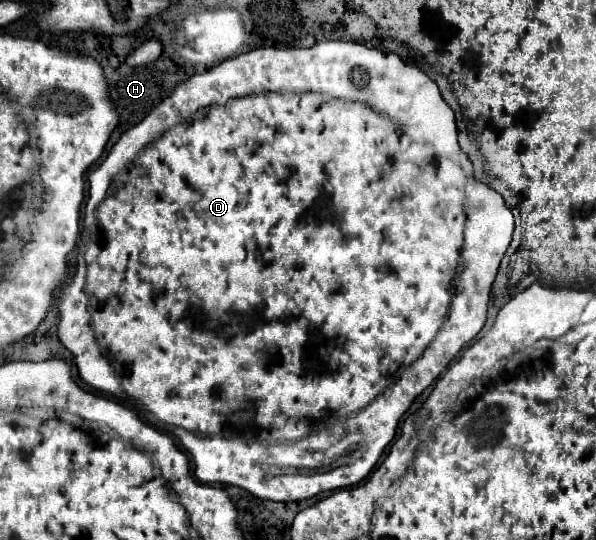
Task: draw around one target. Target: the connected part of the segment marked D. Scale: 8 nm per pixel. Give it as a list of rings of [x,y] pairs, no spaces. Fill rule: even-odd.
[[[356,16],[356,26],[358,26],[358,30],[360,30],[360,40],[329,40],[329,41],[321,41],[316,44],[316,46],[312,46],[312,48],[276,48],[276,46],[261,46],[256,48],[256,50],[250,50],[250,52],[246,52],[246,54],[240,54],[240,56],[236,56],[236,58],[228,58],[228,60],[224,60],[224,62],[220,62],[218,66],[214,66],[214,68],[210,68],[210,70],[206,70],[204,74],[194,74],[192,78],[188,78],[188,80],[184,80],[184,82],[180,82],[180,84],[176,84],[176,88],[172,90],[172,94],[168,96],[168,98],[164,98],[142,122],[138,122],[136,126],[132,126],[130,130],[126,130],[126,132],[122,132],[122,136],[118,138],[118,142],[110,148],[110,152],[108,152],[108,156],[96,166],[96,168],[92,168],[90,170],[90,174],[88,174],[88,200],[86,200],[86,206],[84,206],[84,217],[83,217],[83,232],[80,235],[80,241],[77,246],[76,255],[76,268],[74,268],[74,274],[72,274],[72,278],[68,280],[68,282],[64,282],[62,284],[62,288],[60,288],[60,294],[58,294],[58,300],[56,300],[56,306],[58,306],[58,314],[60,314],[60,322],[58,322],[58,338],[60,338],[60,342],[74,354],[74,358],[76,358],[76,366],[78,366],[78,374],[80,374],[80,378],[90,386],[90,388],[94,388],[94,390],[100,390],[100,392],[104,392],[104,394],[110,394],[110,396],[124,396],[124,392],[130,396],[130,398],[134,398],[134,400],[138,400],[142,406],[146,406],[150,412],[156,412],[156,416],[162,420],[162,422],[166,422],[166,424],[172,424],[170,428],[168,428],[168,432],[172,432],[176,438],[178,438],[178,442],[180,442],[180,446],[184,448],[184,450],[188,450],[190,452],[190,456],[192,456],[192,462],[194,462],[194,474],[196,474],[196,478],[200,480],[200,482],[204,482],[204,484],[230,484],[230,486],[238,486],[238,488],[242,488],[242,490],[246,490],[246,492],[250,492],[252,496],[256,496],[256,498],[260,498],[260,500],[272,500],[272,502],[292,502],[292,500],[304,500],[304,498],[312,498],[312,496],[316,496],[316,494],[322,494],[322,492],[332,492],[332,490],[340,490],[340,488],[348,488],[348,486],[356,486],[358,482],[362,482],[370,472],[372,472],[372,468],[376,466],[376,462],[378,462],[378,458],[382,456],[382,452],[384,452],[384,448],[392,442],[392,438],[396,436],[396,428],[398,428],[398,420],[402,418],[402,414],[410,408],[410,404],[414,402],[414,398],[416,396],[420,396],[446,368],[448,368],[448,364],[458,356],[458,352],[482,330],[482,326],[484,326],[484,322],[486,322],[486,310],[488,310],[488,300],[490,300],[490,288],[492,288],[492,282],[494,282],[494,278],[496,278],[496,272],[498,272],[498,266],[500,266],[500,260],[502,260],[502,256],[504,256],[504,252],[506,252],[506,248],[510,246],[510,242],[512,242],[512,232],[514,232],[514,216],[512,216],[512,212],[510,212],[510,208],[508,208],[508,204],[504,202],[504,198],[496,192],[496,190],[492,190],[490,186],[486,186],[486,184],[482,184],[482,182],[478,182],[478,180],[474,180],[474,178],[470,178],[470,182],[466,184],[466,176],[464,176],[464,172],[466,174],[472,174],[472,162],[468,160],[468,156],[460,150],[460,146],[458,146],[458,138],[456,138],[456,122],[454,122],[454,112],[452,112],[452,108],[444,102],[444,98],[442,98],[442,94],[440,94],[440,90],[438,90],[438,86],[436,86],[436,82],[434,80],[430,80],[420,68],[416,68],[414,64],[408,64],[408,62],[404,62],[399,55],[403,58],[413,60],[413,57],[410,53],[409,48],[402,44],[402,42],[398,42],[398,40],[394,40],[394,38],[386,38],[384,42],[380,42],[380,46],[378,48],[372,48],[374,46],[374,40],[380,40],[378,38],[378,34],[376,34],[376,26],[370,26],[370,24],[362,24],[360,26],[360,22],[358,22],[358,16]],[[454,154],[458,154],[458,158],[460,158],[460,164],[458,162],[452,162],[450,158],[454,158]],[[136,156],[136,162],[134,162],[134,166],[136,168],[132,168],[130,170],[130,178],[126,180],[126,184],[122,184],[122,186],[114,186],[112,190],[110,190],[110,184],[112,184],[112,178],[122,170],[122,168],[126,168],[130,162],[132,162],[132,158]],[[290,178],[292,180],[296,180],[298,184],[296,186],[290,186]],[[338,190],[342,190],[346,196],[342,196],[342,212],[340,212],[340,208],[336,208],[336,198],[334,198],[334,194],[338,192]],[[136,280],[148,280],[150,284],[148,284],[148,292],[146,292],[146,288],[142,288],[140,284],[136,284]],[[352,412],[358,412],[354,418],[350,418],[350,420],[346,420],[346,422],[338,422],[334,428],[330,428],[330,430],[326,430],[326,432],[322,432],[322,434],[318,434],[318,436],[310,436],[314,430],[318,430],[318,426],[320,424],[324,424],[324,422],[328,422],[328,420],[338,420],[338,418],[346,418],[346,416],[350,416]],[[218,434],[222,434],[222,436],[238,436],[238,438],[242,438],[242,440],[256,440],[256,442],[268,442],[268,444],[274,444],[274,446],[264,446],[262,444],[262,450],[264,450],[264,454],[268,456],[268,464],[272,464],[274,468],[282,468],[282,476],[270,476],[270,478],[266,478],[266,474],[264,474],[264,470],[262,470],[262,466],[258,464],[258,460],[256,460],[256,456],[254,456],[254,450],[252,450],[252,446],[248,446],[248,444],[244,444],[244,442],[240,442],[240,440],[230,440],[230,438],[208,438],[208,436],[218,436]],[[348,444],[350,446],[354,446],[356,444],[356,448],[354,448],[354,462],[352,464],[348,464]]]

